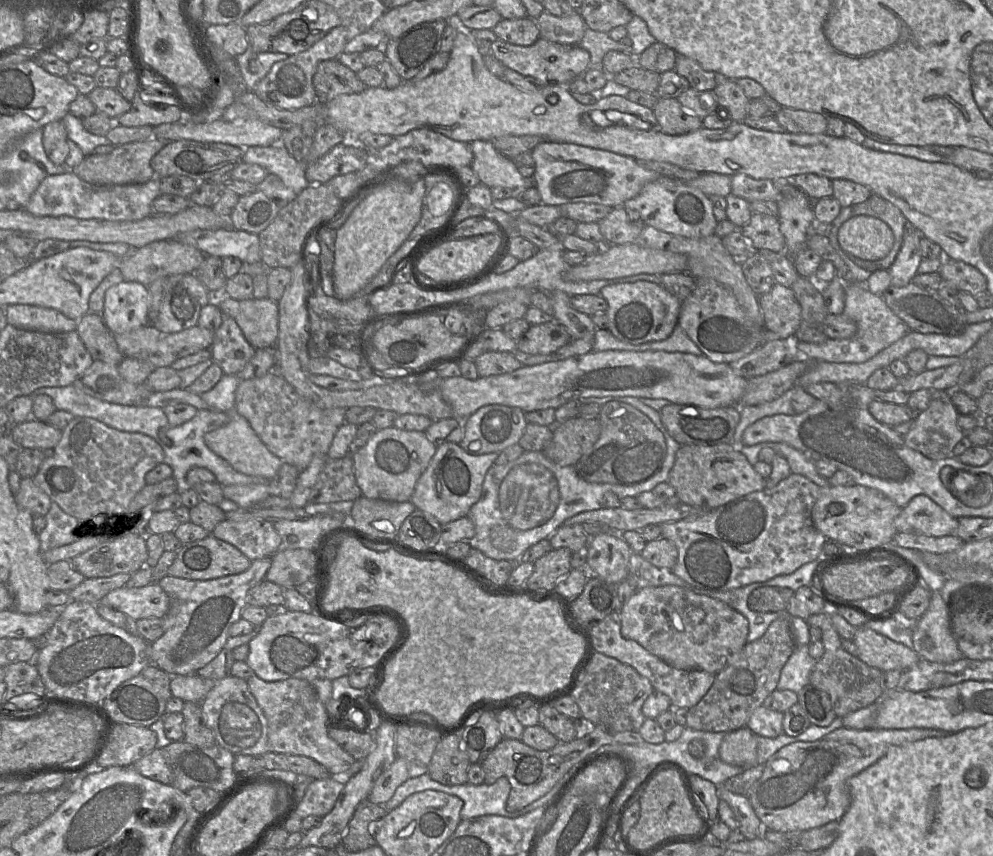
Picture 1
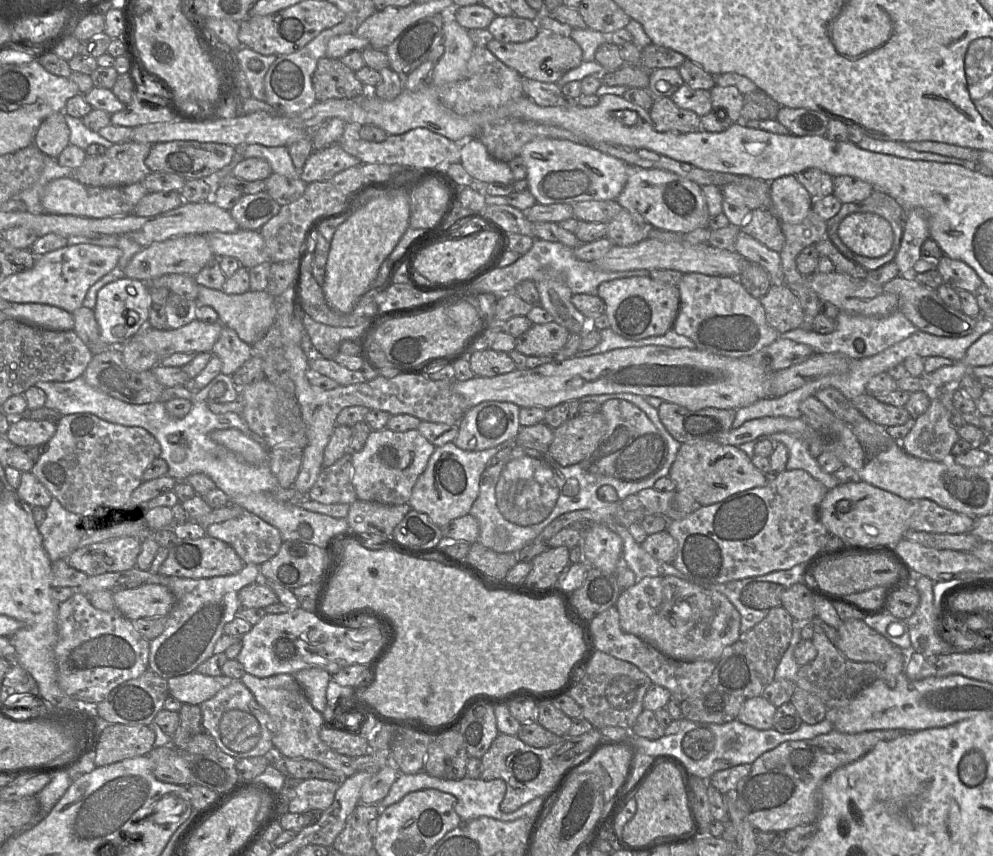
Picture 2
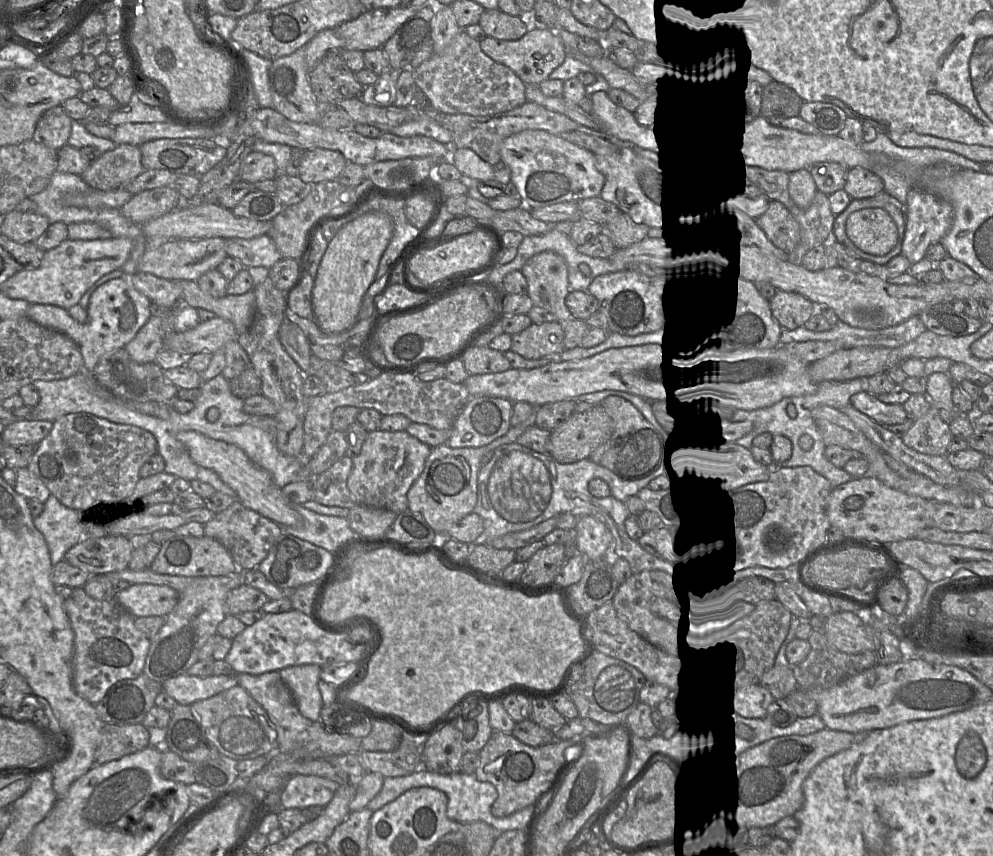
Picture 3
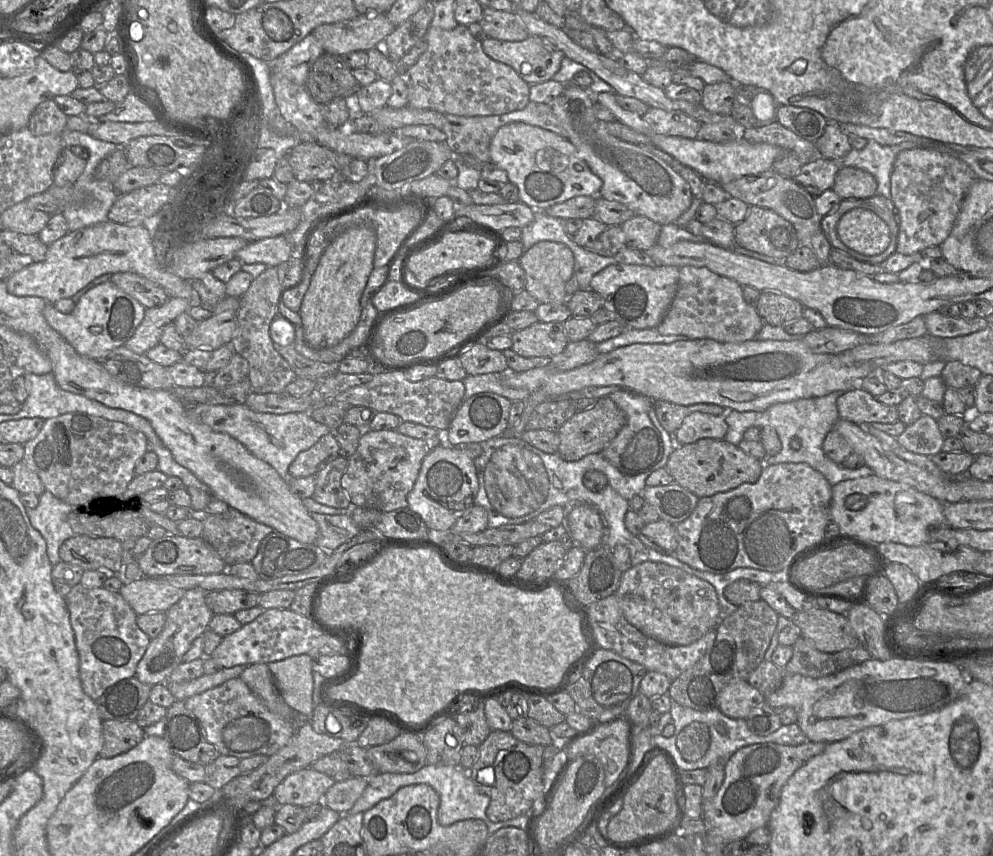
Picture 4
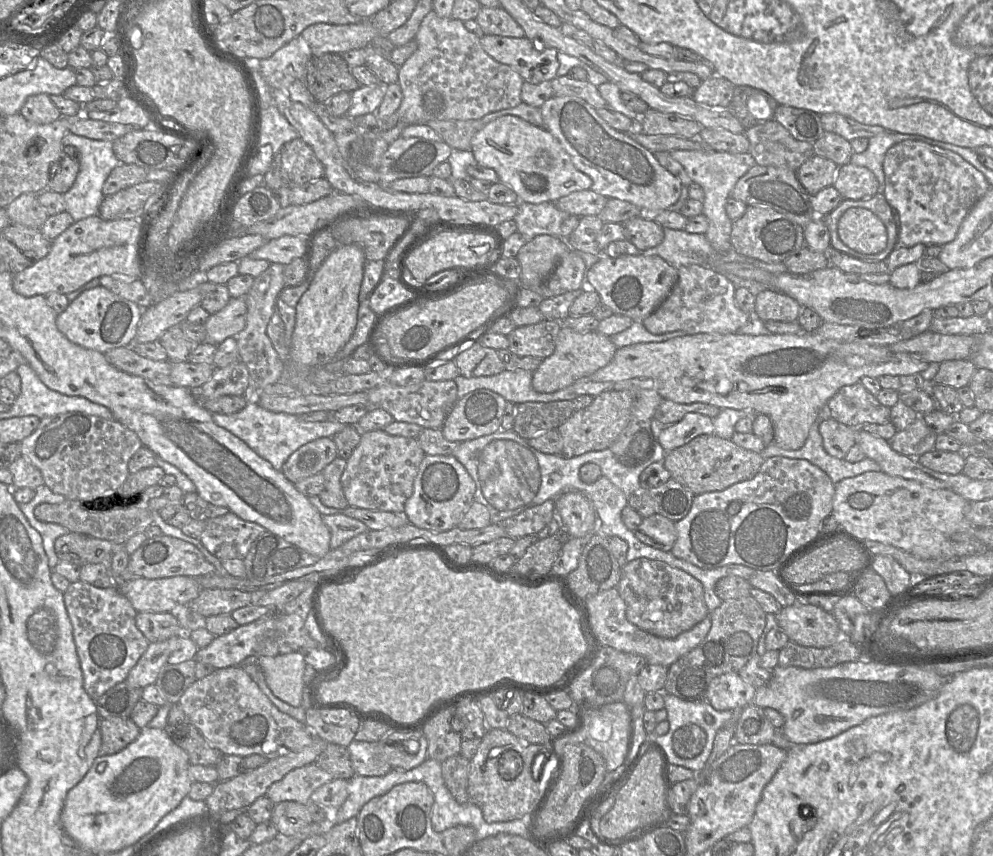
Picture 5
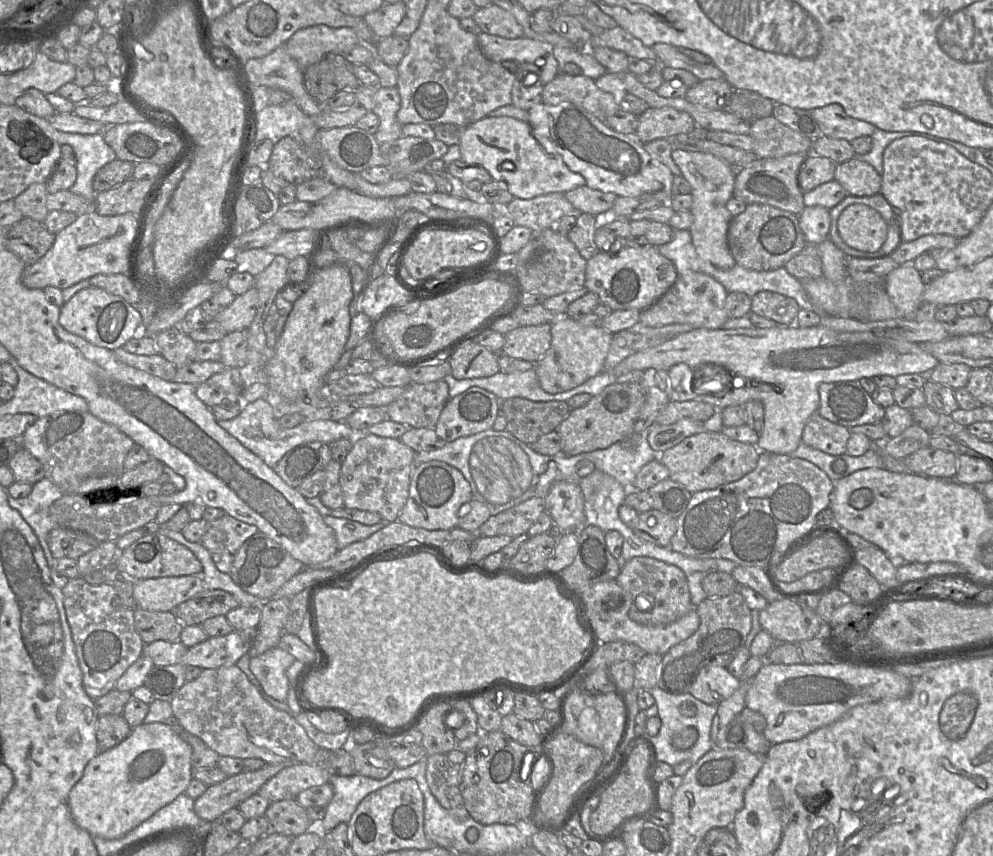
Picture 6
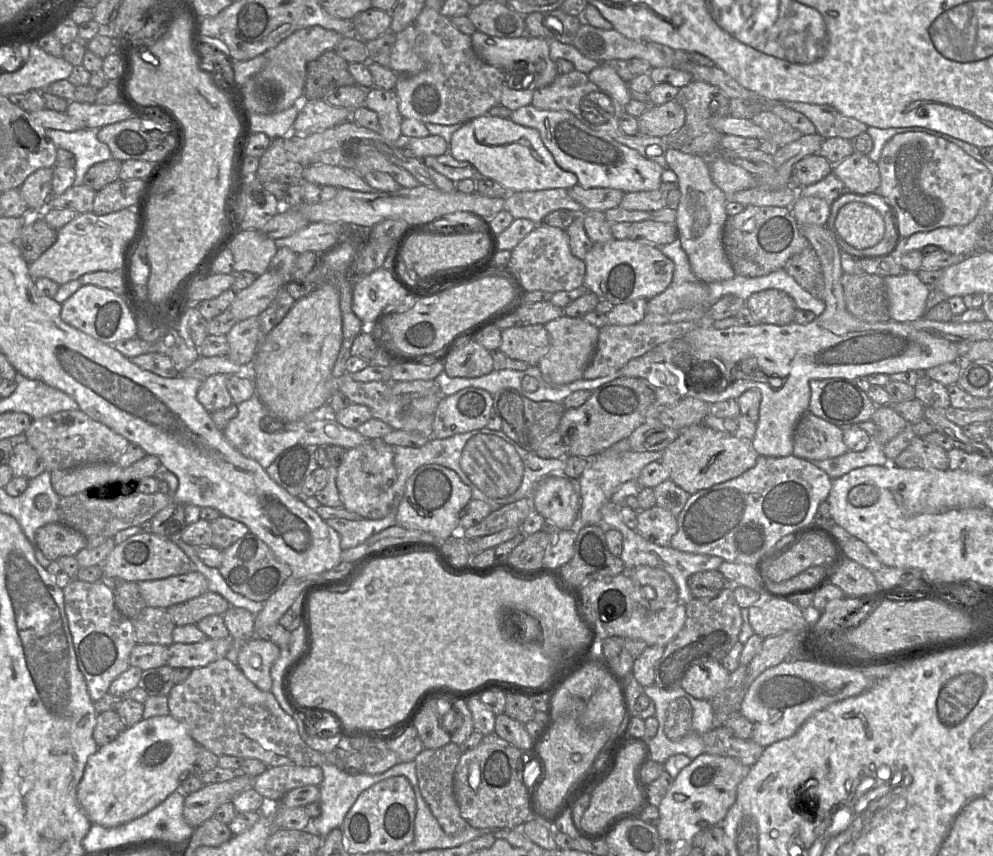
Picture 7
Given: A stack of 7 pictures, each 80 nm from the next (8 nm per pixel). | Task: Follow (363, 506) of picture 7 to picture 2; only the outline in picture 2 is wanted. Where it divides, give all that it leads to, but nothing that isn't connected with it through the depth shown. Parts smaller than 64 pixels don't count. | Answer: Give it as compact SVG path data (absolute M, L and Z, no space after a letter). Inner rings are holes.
M417 429L371 431L363 449L352 455L352 484L357 498L387 505L407 504L435 448Z

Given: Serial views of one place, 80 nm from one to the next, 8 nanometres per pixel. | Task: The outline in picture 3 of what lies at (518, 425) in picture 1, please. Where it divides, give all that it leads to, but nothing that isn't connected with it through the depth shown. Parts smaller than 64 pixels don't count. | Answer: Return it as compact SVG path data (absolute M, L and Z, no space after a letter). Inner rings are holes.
M470 397L456 418L446 442L451 448L477 448L490 444L511 427L513 402L495 397Z

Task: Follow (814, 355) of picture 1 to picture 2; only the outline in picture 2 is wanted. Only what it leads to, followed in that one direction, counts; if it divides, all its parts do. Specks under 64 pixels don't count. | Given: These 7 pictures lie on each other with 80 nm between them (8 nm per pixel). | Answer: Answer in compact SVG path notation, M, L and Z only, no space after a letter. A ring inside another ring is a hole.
M840 311L835 320L836 328L833 332L828 334L807 331L802 327L798 327L779 334L779 337L806 344L814 350L814 353L841 353L852 360L858 360L877 355L918 331L918 328L900 311L896 311L884 317L870 317Z

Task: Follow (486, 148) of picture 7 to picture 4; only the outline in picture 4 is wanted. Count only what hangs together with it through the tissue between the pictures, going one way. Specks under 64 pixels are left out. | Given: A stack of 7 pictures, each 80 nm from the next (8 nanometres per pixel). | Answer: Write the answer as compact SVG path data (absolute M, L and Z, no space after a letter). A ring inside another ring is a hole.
M512 122L498 129L489 146L491 163L507 172L509 182L517 186L520 201L534 211L576 196L598 196L602 180L581 158L565 137L523 122Z

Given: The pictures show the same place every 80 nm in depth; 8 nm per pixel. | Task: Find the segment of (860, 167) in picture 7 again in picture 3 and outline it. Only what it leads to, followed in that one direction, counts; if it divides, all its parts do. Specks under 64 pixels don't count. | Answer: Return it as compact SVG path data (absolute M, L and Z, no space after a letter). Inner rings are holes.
M852 168L845 173L842 188L851 200L865 199L876 196L884 190L882 179L870 170Z

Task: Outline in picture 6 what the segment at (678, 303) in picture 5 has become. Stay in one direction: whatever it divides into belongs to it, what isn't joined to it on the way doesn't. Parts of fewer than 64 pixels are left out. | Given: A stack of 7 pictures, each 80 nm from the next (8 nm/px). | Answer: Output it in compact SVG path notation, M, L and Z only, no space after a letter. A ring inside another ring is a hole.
M686 270L678 274L675 283L662 297L641 311L640 323L649 327L689 324L693 328L720 329L729 319L725 311L727 295L725 287L712 276Z

